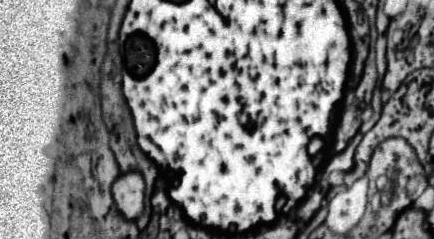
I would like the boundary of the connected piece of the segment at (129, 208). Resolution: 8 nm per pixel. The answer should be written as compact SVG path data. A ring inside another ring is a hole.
M139 172L121 174L113 182L113 200L125 220L137 220L143 212L145 184Z

